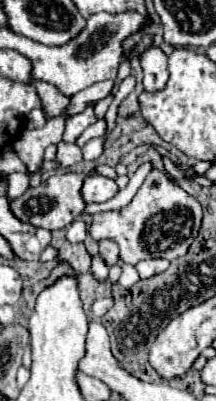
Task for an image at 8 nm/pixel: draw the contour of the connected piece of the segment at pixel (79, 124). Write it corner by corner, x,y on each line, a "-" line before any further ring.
93,104
89,108
85,108
85,112
77,112
77,116
69,116
69,120
65,120
65,134
63,140
65,142
75,142
75,138
93,122
97,122
97,116
93,112

